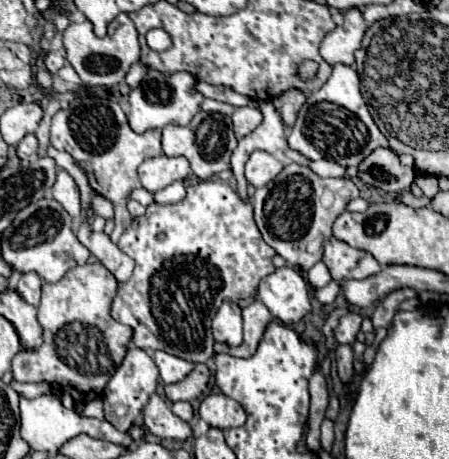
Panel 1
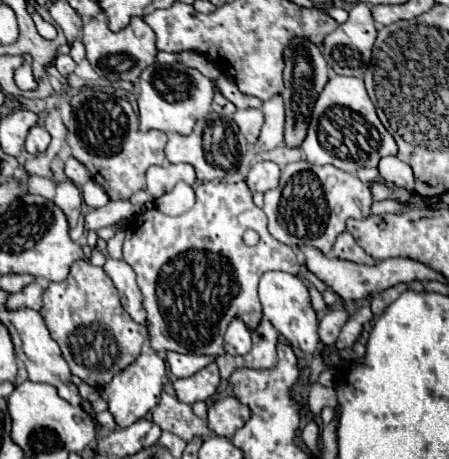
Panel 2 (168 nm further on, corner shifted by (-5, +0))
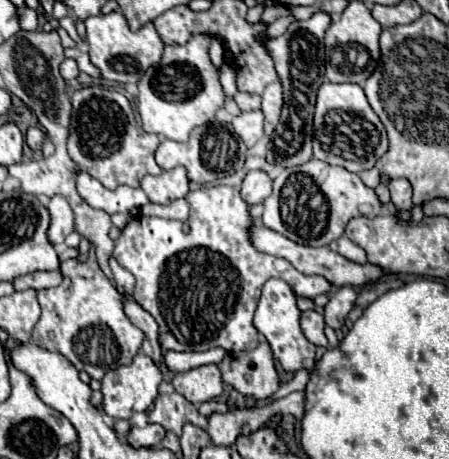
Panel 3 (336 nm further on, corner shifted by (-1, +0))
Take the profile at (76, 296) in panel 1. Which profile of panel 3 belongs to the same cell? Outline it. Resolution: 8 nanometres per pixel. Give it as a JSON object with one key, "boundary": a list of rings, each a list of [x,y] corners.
{"boundary":[[[94,256],[88,258],[88,262],[78,262],[74,258],[62,262],[62,274],[64,280],[60,286],[56,288],[48,288],[48,290],[40,290],[38,292],[38,302],[42,306],[42,316],[38,320],[38,324],[34,326],[32,332],[32,342],[36,346],[44,346],[50,352],[58,352],[64,358],[68,358],[78,370],[84,370],[90,374],[90,378],[94,380],[102,380],[102,376],[106,374],[106,368],[118,368],[124,364],[130,364],[132,358],[136,356],[138,348],[142,346],[144,340],[144,332],[140,328],[136,328],[128,316],[124,314],[124,304],[122,298],[118,294],[118,290],[114,288],[114,284],[102,274],[102,270],[98,268],[98,262]]]}

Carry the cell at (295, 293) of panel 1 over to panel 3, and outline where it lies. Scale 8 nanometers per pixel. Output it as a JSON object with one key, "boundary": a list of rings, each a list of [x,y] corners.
{"boundary":[[[272,278],[264,284],[262,296],[258,300],[258,308],[254,314],[254,328],[266,338],[266,342],[272,348],[274,360],[280,362],[284,372],[298,372],[298,370],[310,370],[314,366],[316,346],[308,342],[300,330],[300,310],[296,306],[296,294],[292,288],[278,278]]]}

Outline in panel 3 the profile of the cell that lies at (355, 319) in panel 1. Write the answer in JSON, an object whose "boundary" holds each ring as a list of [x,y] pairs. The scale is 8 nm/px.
{"boundary":[[[306,310],[300,314],[300,328],[304,336],[314,344],[314,346],[328,346],[328,340],[324,336],[324,318],[322,314],[314,310]]]}

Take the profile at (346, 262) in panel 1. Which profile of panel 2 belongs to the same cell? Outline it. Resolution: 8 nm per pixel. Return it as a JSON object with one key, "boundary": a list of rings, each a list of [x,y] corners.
{"boundary":[[[342,232],[342,234],[336,238],[336,242],[334,242],[334,246],[332,246],[332,256],[344,258],[344,260],[356,262],[356,264],[366,264],[366,266],[374,266],[374,264],[376,264],[376,260],[374,260],[370,254],[366,254],[366,252],[356,244],[356,240],[352,238],[352,234],[348,234],[348,232]]]}

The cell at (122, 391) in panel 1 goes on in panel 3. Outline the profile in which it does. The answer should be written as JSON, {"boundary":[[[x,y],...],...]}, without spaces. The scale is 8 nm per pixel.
{"boundary":[[[136,354],[130,366],[118,366],[116,370],[108,370],[102,378],[102,408],[108,416],[130,420],[136,412],[146,412],[154,398],[158,396],[158,384],[162,382],[162,372],[158,366],[144,354]]]}

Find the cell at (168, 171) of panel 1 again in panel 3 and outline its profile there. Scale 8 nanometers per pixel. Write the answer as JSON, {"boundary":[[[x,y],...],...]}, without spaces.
{"boundary":[[[182,166],[166,170],[160,176],[146,176],[142,180],[142,190],[154,204],[170,204],[188,194],[188,178]]]}

